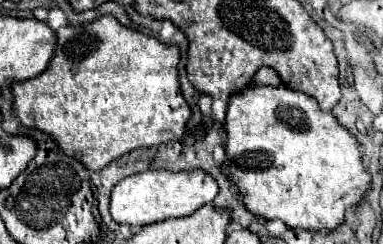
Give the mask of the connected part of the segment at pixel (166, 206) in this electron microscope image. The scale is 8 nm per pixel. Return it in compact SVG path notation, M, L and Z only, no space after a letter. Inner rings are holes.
M149 169L145 173L125 177L113 187L111 217L117 223L127 223L131 227L145 227L173 217L187 217L205 203L211 203L217 193L219 185L205 171L173 173L167 169Z

